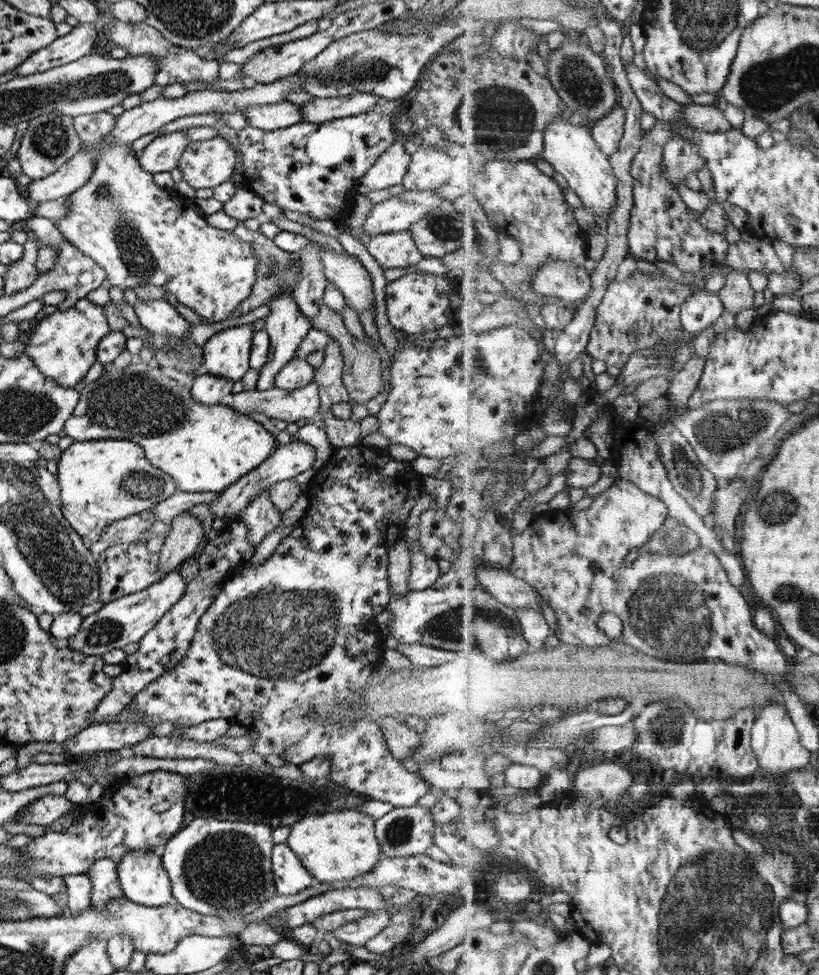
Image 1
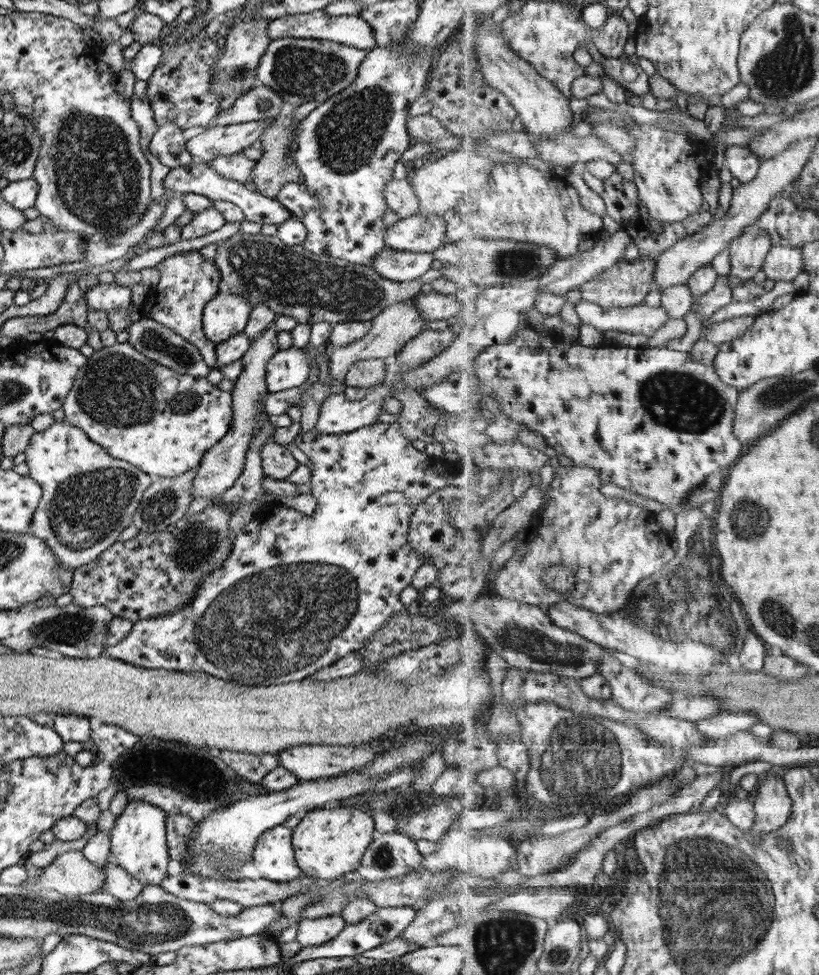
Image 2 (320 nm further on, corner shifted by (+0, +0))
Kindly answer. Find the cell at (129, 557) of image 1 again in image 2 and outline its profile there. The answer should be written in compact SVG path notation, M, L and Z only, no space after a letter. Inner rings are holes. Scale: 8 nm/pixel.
M211 502L201 512L186 511L175 522L168 524L159 532L138 531L130 540L116 540L107 547L98 558L74 569L68 593L75 606L91 608L91 606L105 606L114 617L125 618L131 623L151 617L163 617L173 613L183 603L191 601L191 595L196 592L196 586L202 582L210 570L219 568L227 558L232 547L229 536L228 521L230 513L221 502Z

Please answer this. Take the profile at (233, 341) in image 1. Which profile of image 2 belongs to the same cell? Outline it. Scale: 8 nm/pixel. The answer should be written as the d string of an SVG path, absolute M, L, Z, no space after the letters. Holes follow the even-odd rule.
M219 290L202 310L205 338L216 345L240 333L245 328L250 309L250 304L242 296Z

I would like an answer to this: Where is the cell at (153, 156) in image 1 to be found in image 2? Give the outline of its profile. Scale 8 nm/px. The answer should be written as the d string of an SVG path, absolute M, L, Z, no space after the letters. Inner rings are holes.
M255 84L241 97L235 99L227 110L219 112L219 114L205 126L205 130L207 130L207 128L215 128L215 126L230 126L247 123L253 120L271 120L279 113L283 102L284 100L276 92L273 92L272 88L261 84Z

